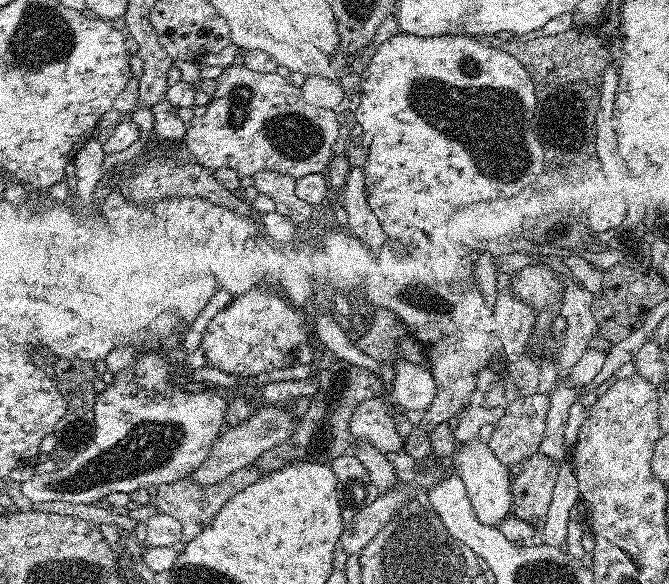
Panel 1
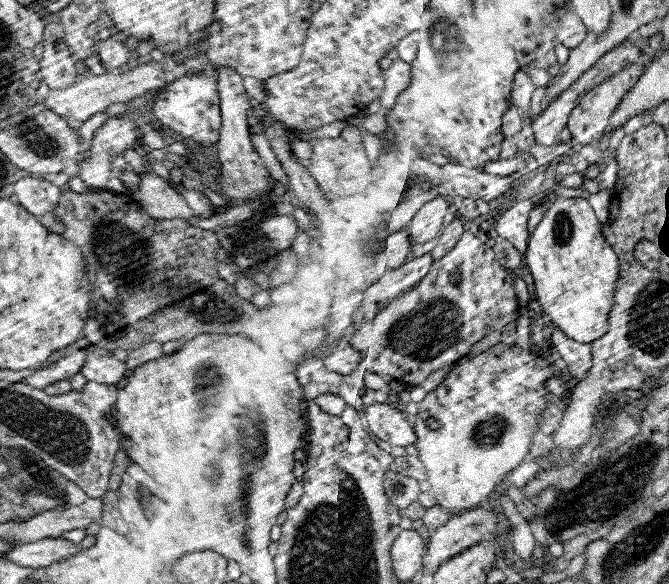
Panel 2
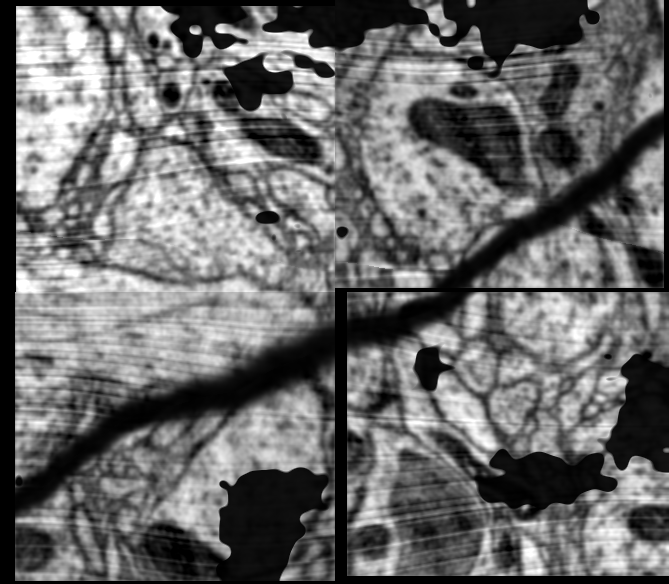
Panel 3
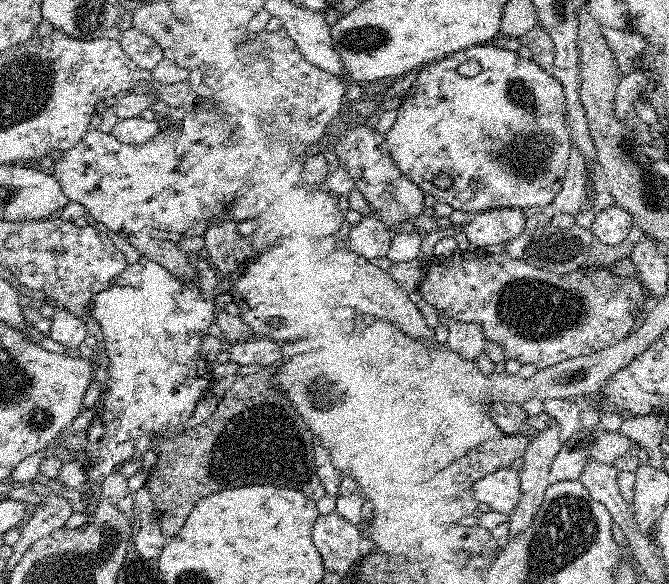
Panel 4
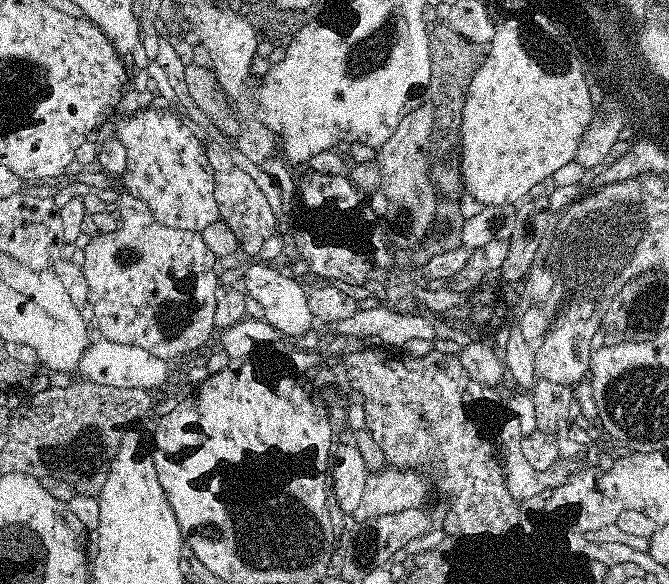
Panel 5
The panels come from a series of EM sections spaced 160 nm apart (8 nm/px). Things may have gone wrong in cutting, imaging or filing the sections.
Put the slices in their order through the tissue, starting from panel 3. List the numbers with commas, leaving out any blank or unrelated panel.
3, 1, 5, 4, 2

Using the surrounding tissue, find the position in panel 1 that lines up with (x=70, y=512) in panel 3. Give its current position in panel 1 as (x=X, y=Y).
(x=94, y=552)

